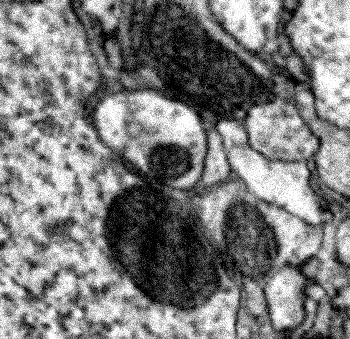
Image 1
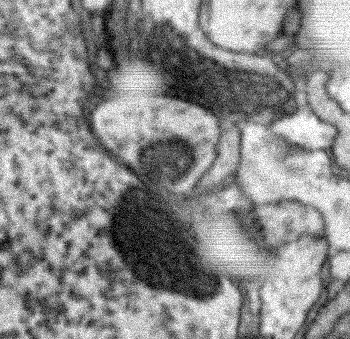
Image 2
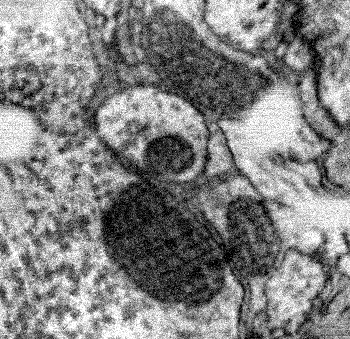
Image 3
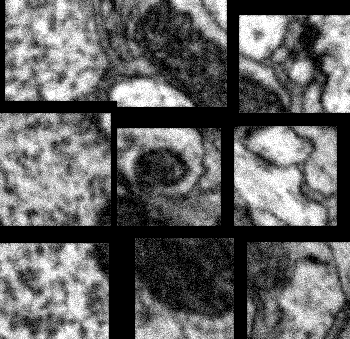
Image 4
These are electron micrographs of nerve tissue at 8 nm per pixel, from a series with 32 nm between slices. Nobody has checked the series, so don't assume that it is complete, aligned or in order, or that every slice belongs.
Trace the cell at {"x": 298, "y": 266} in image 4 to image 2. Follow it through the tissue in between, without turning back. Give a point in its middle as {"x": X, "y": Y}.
{"x": 287, "y": 295}

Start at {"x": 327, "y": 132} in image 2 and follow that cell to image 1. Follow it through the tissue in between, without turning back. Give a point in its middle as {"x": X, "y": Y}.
{"x": 277, "y": 130}

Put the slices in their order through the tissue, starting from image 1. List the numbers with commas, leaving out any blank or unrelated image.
1, 3, 4, 2

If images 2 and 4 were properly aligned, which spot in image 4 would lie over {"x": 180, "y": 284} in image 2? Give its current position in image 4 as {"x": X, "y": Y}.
{"x": 198, "y": 300}

